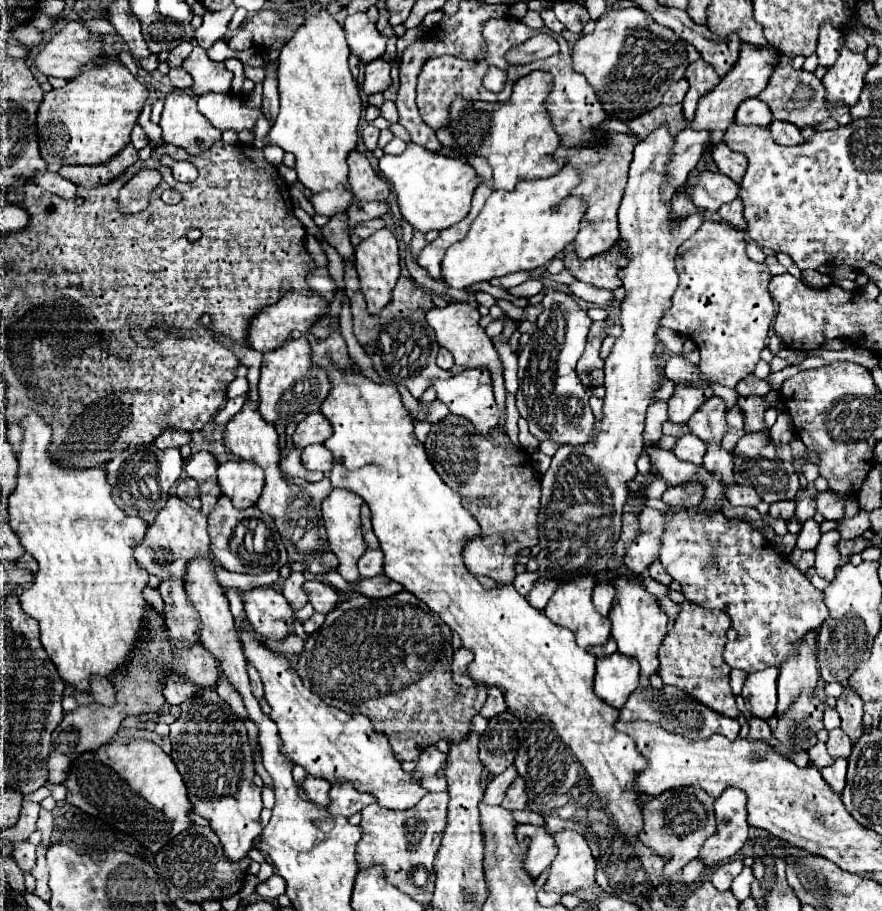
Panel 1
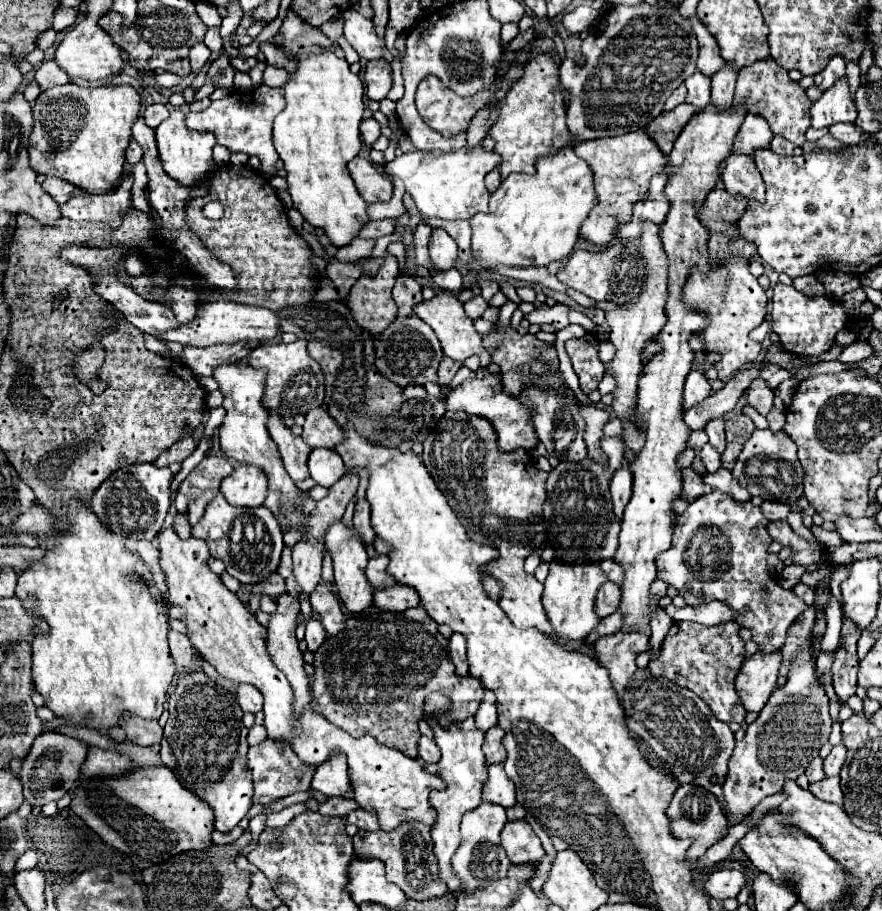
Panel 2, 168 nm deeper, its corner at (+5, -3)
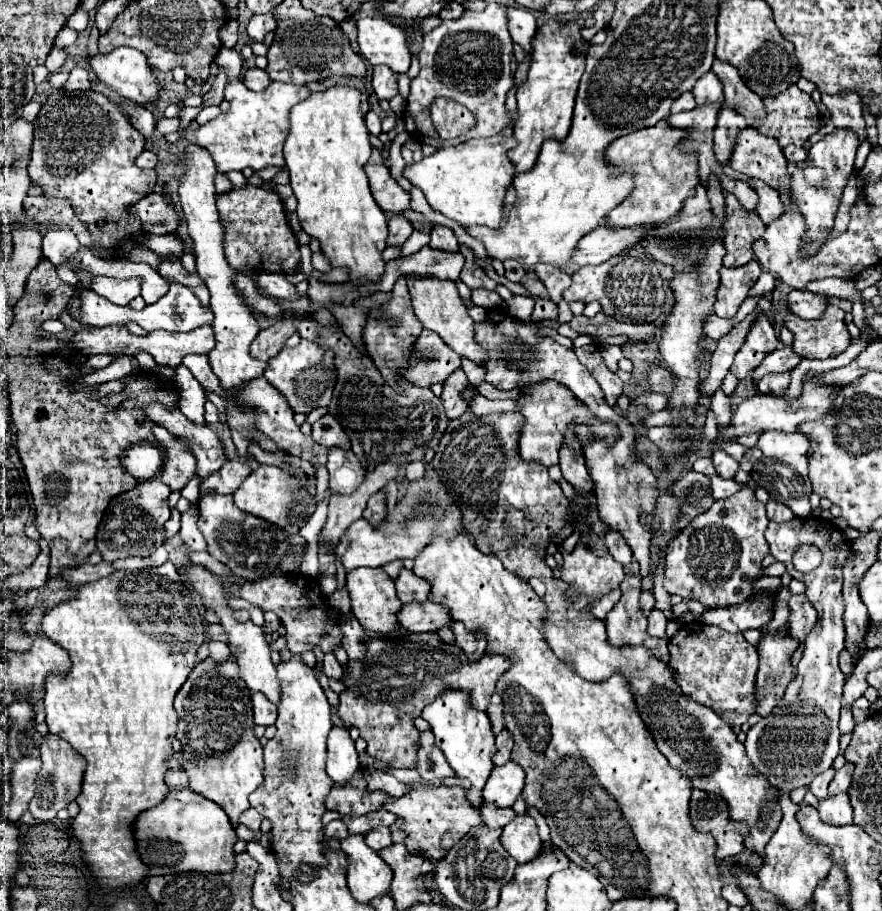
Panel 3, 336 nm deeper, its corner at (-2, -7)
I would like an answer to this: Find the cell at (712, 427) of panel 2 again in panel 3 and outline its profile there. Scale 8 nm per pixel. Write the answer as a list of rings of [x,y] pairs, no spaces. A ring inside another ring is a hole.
[[[720,388],[710,396],[710,410],[716,414],[720,428],[728,426],[728,420],[730,420],[730,416],[732,416],[730,398],[728,398]]]

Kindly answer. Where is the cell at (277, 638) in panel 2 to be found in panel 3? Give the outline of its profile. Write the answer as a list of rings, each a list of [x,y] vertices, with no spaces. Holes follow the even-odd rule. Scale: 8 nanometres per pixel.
[[[292,656],[290,662],[280,662],[278,666],[278,680],[280,680],[280,704],[278,704],[278,718],[276,718],[276,736],[268,740],[264,746],[264,782],[250,794],[250,806],[256,808],[264,818],[272,822],[272,852],[278,860],[278,872],[286,880],[296,880],[306,884],[312,876],[300,872],[300,864],[308,864],[312,868],[322,868],[328,864],[324,856],[324,824],[322,816],[326,812],[324,800],[332,788],[332,780],[326,774],[326,736],[332,728],[332,708],[324,690],[320,688],[314,670],[308,668],[300,656]]]

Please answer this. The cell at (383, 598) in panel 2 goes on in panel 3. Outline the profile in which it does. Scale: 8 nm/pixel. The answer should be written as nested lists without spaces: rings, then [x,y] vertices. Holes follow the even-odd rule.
[[[434,602],[424,604],[404,604],[398,612],[400,624],[410,632],[438,632],[452,624],[450,610]]]

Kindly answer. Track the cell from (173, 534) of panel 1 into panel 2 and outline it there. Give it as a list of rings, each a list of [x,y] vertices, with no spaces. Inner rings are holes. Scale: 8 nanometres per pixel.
[[[169,526],[167,530],[161,530],[157,534],[157,548],[159,548],[159,566],[165,572],[165,584],[167,584],[167,592],[169,592],[169,606],[177,606],[185,610],[185,618],[183,624],[187,628],[187,636],[191,646],[225,678],[233,680],[233,682],[245,682],[239,686],[237,692],[237,702],[243,708],[243,712],[253,712],[257,714],[261,708],[265,712],[265,728],[271,740],[275,742],[283,742],[289,744],[291,750],[299,756],[301,762],[309,764],[309,766],[319,766],[327,760],[331,760],[335,756],[335,752],[345,754],[347,758],[347,766],[349,766],[349,778],[351,778],[351,786],[355,792],[355,802],[361,808],[371,808],[375,810],[379,816],[379,826],[385,830],[393,830],[397,828],[397,824],[405,822],[405,820],[421,820],[425,824],[433,824],[435,818],[435,808],[429,804],[429,790],[433,788],[445,788],[445,784],[441,784],[439,776],[433,776],[429,772],[423,770],[419,760],[413,760],[409,756],[405,756],[403,752],[389,748],[381,742],[377,742],[371,734],[363,734],[359,738],[351,736],[349,732],[345,732],[343,728],[331,724],[321,712],[313,710],[313,708],[305,708],[301,714],[295,712],[295,696],[293,696],[293,688],[289,684],[289,680],[285,678],[285,674],[273,664],[273,658],[269,656],[267,648],[265,648],[265,628],[257,622],[255,614],[239,602],[239,598],[229,592],[221,578],[217,574],[213,574],[209,570],[209,548],[205,544],[205,540],[201,538],[179,538],[179,534],[175,532],[173,526]]]

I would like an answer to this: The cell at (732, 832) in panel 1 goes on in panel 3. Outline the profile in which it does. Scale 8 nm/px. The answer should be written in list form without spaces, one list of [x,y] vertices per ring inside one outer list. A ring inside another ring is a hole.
[[[808,516],[808,518],[792,518],[790,522],[784,522],[784,524],[776,524],[776,522],[770,522],[768,528],[766,528],[766,542],[770,546],[770,554],[786,564],[786,572],[794,578],[794,580],[800,580],[806,584],[806,596],[808,600],[812,602],[812,606],[816,608],[818,612],[818,620],[816,624],[812,626],[812,630],[808,632],[806,636],[806,648],[804,648],[804,656],[802,660],[798,662],[798,678],[794,682],[788,684],[786,688],[786,694],[780,702],[784,704],[778,704],[770,716],[762,718],[756,726],[752,726],[748,730],[748,736],[746,736],[746,754],[748,758],[752,760],[756,772],[768,776],[768,782],[770,786],[778,788],[780,792],[792,792],[794,788],[800,788],[800,786],[808,786],[818,774],[822,774],[824,770],[828,770],[832,766],[832,760],[838,756],[838,738],[840,738],[840,732],[838,732],[838,716],[840,716],[840,696],[842,696],[842,688],[844,688],[844,674],[838,666],[838,656],[840,652],[846,648],[846,632],[844,632],[844,620],[842,620],[842,614],[844,614],[844,598],[842,598],[842,568],[850,556],[850,540],[844,536],[844,532],[830,520],[820,520],[816,516]],[[800,544],[814,544],[820,548],[820,552],[824,554],[824,560],[820,564],[820,568],[808,572],[808,574],[802,574],[798,572],[794,566],[792,566],[792,556],[796,552],[796,548]]]

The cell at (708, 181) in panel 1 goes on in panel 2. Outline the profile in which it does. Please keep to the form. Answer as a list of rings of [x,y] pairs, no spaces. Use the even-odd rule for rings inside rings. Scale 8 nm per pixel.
[[[713,188],[703,206],[699,208],[699,220],[705,224],[707,230],[717,230],[727,234],[733,224],[737,224],[739,216],[745,212],[747,200],[729,194],[727,190]],[[741,202],[741,204],[739,204]]]

